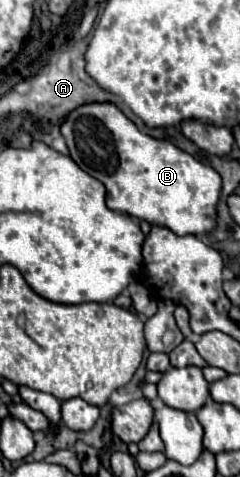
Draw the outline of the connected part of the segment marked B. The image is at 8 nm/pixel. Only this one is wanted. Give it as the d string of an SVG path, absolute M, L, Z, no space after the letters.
M84 103L70 111L60 125L62 137L70 149L70 157L92 177L100 179L106 185L106 205L114 211L128 213L136 219L146 219L148 223L156 223L168 227L178 235L194 233L200 235L204 231L214 229L216 221L216 201L220 197L220 175L210 167L194 159L190 153L178 149L166 139L154 139L142 133L116 103Z

